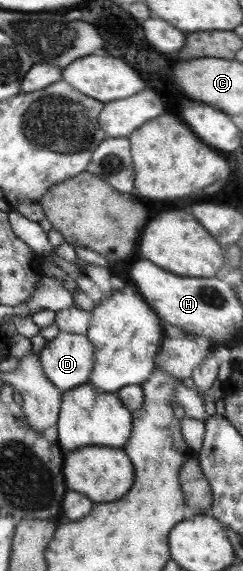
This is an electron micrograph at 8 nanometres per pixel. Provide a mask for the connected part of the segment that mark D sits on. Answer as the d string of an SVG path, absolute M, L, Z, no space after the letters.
M59 330L38 353L45 377L60 391L83 385L94 366L94 347L85 334Z

